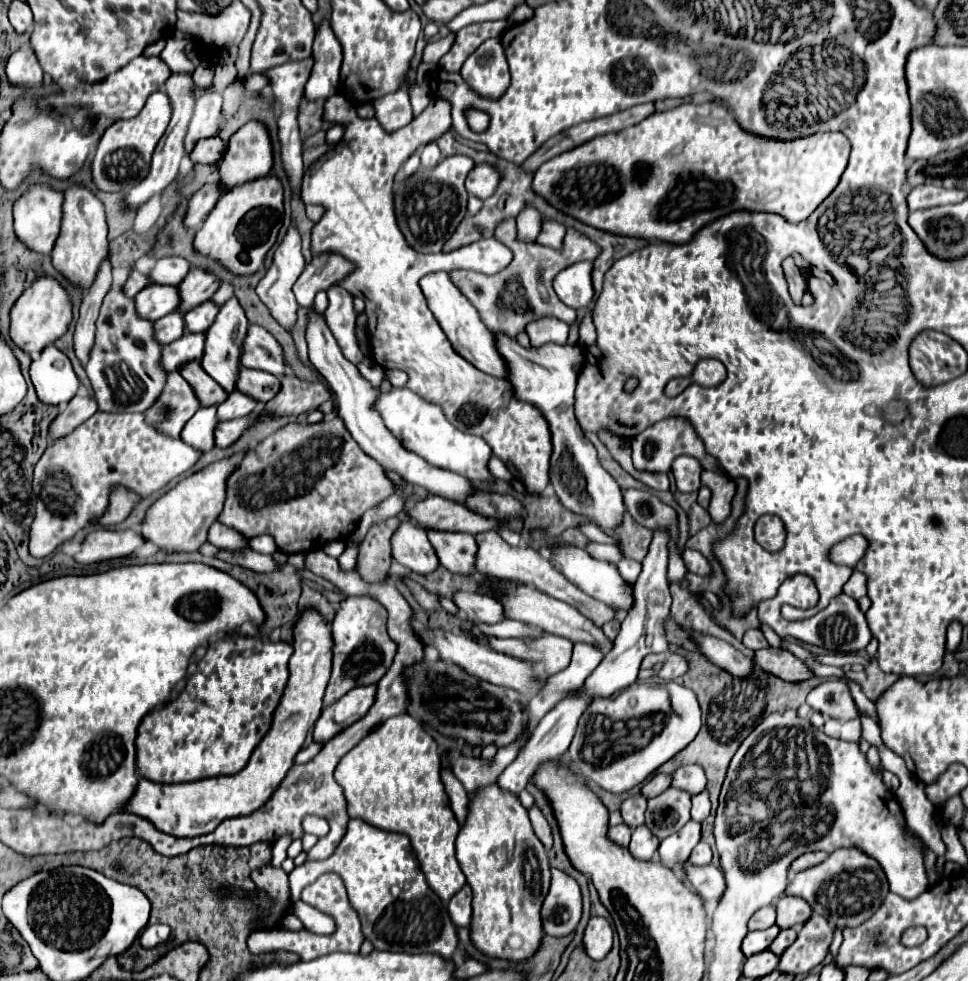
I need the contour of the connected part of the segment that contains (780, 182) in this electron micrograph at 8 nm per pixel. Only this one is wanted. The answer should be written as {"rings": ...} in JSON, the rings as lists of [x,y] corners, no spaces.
{"rings":[[[714,101],[708,103],[684,103],[680,107],[674,107],[670,111],[664,113],[652,113],[650,117],[646,117],[644,121],[640,121],[634,127],[628,127],[624,131],[618,133],[608,133],[608,135],[600,135],[594,137],[590,141],[586,141],[584,145],[578,145],[570,151],[564,151],[560,155],[556,155],[554,159],[546,161],[544,165],[540,165],[540,169],[534,173],[534,181],[532,181],[532,191],[536,195],[540,195],[548,205],[552,205],[554,209],[572,215],[574,219],[596,227],[600,231],[612,233],[612,235],[622,235],[622,237],[636,237],[636,239],[658,239],[664,243],[688,243],[692,239],[692,235],[702,229],[706,223],[714,221],[716,217],[722,217],[730,211],[736,209],[750,209],[750,211],[768,211],[768,213],[778,213],[784,215],[788,221],[798,223],[808,219],[816,207],[836,189],[836,185],[840,183],[840,177],[848,165],[848,155],[850,155],[850,143],[846,139],[846,135],[842,133],[816,133],[810,135],[808,139],[794,139],[794,141],[774,141],[774,139],[756,139],[754,135],[748,135],[746,131],[742,131],[738,127],[738,123],[732,119],[732,113]]]}

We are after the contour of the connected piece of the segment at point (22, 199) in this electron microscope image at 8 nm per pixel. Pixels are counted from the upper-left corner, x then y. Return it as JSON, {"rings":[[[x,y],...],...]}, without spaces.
{"rings":[[[34,183],[30,185],[14,203],[14,229],[20,241],[24,241],[28,247],[40,253],[50,253],[56,241],[56,235],[60,231],[60,219],[62,219],[62,201],[64,195],[56,189],[52,189],[48,183]]]}

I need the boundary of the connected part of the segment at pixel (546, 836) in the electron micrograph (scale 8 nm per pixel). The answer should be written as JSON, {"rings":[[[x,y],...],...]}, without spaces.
{"rings":[[[538,805],[530,807],[530,819],[532,819],[532,827],[534,827],[536,835],[542,839],[544,847],[550,849],[552,847],[552,829],[550,829],[550,823],[544,819],[544,815],[542,815]]]}

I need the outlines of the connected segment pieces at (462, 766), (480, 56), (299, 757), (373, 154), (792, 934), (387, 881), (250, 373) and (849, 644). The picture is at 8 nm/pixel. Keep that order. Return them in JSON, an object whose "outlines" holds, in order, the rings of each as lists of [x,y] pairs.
{"outlines":[[[[518,739],[509,746],[498,749],[493,760],[464,757],[464,755],[450,757],[448,751],[444,751],[444,757],[452,763],[452,773],[462,781],[468,795],[472,797],[478,787],[497,781],[502,771],[517,757],[523,745],[524,740]]],[[[486,39],[462,65],[460,75],[468,87],[486,99],[500,99],[510,87],[504,49],[498,39]]],[[[313,741],[307,748],[302,748],[295,757],[294,764],[304,764],[314,758],[321,750],[322,744]]],[[[332,95],[324,103],[324,117],[332,123],[344,123],[348,127],[344,139],[320,159],[316,159],[304,171],[302,201],[320,203],[326,211],[320,223],[314,225],[312,255],[334,251],[346,255],[356,263],[356,271],[342,281],[353,297],[360,297],[366,303],[368,313],[368,335],[376,347],[376,357],[386,369],[400,369],[408,375],[406,387],[428,403],[442,407],[446,419],[464,433],[482,437],[492,453],[500,457],[506,465],[514,465],[516,477],[526,485],[528,491],[542,495],[548,485],[548,465],[550,465],[550,429],[542,413],[514,395],[512,383],[508,379],[498,379],[486,375],[472,367],[464,357],[460,357],[440,325],[436,323],[432,311],[426,305],[418,281],[436,271],[450,273],[468,269],[486,275],[496,275],[512,263],[512,251],[496,241],[480,239],[466,247],[450,253],[424,255],[414,251],[404,235],[400,233],[394,217],[392,201],[392,181],[398,167],[430,141],[436,141],[452,125],[448,99],[432,99],[432,103],[414,117],[408,125],[398,131],[386,131],[372,119],[362,119],[356,115],[354,105],[342,95]]],[[[784,929],[784,931],[780,931],[780,935],[772,941],[772,945],[768,949],[780,957],[784,953],[784,949],[788,949],[794,941],[796,941],[796,929]]],[[[350,819],[348,831],[338,843],[336,851],[322,861],[304,861],[300,867],[296,867],[290,873],[290,891],[292,901],[300,899],[302,887],[312,883],[320,873],[338,873],[344,879],[344,885],[348,889],[350,905],[356,909],[360,921],[362,921],[362,933],[364,937],[374,945],[374,949],[386,949],[386,951],[436,951],[438,955],[444,955],[446,959],[452,957],[458,945],[456,929],[450,921],[448,909],[440,901],[436,893],[430,891],[424,873],[416,861],[414,849],[410,847],[410,841],[406,835],[400,833],[386,833],[362,819]]],[[[240,369],[240,377],[236,381],[236,389],[256,401],[268,401],[280,391],[280,381],[266,373],[266,371],[256,371],[256,369]]],[[[844,593],[838,595],[836,599],[832,599],[832,603],[824,611],[820,611],[814,617],[804,619],[804,621],[786,621],[780,615],[780,607],[782,607],[780,597],[768,599],[768,601],[758,605],[758,619],[762,623],[766,623],[768,627],[772,627],[780,637],[796,637],[798,641],[818,645],[818,647],[824,647],[824,649],[830,649],[830,651],[838,651],[838,653],[860,651],[872,639],[872,633],[870,633],[870,629],[866,625],[866,617],[860,611],[858,603],[852,597],[844,595]]]]}

